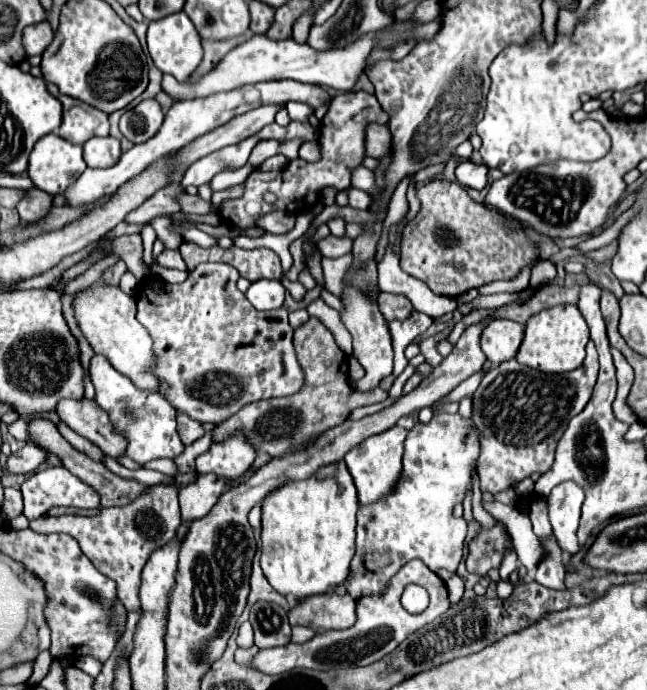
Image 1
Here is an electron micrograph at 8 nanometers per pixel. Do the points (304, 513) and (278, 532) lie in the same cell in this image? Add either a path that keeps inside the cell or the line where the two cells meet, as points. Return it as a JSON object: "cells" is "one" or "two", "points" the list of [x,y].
{"cells":"one","points":[[292,519]]}

